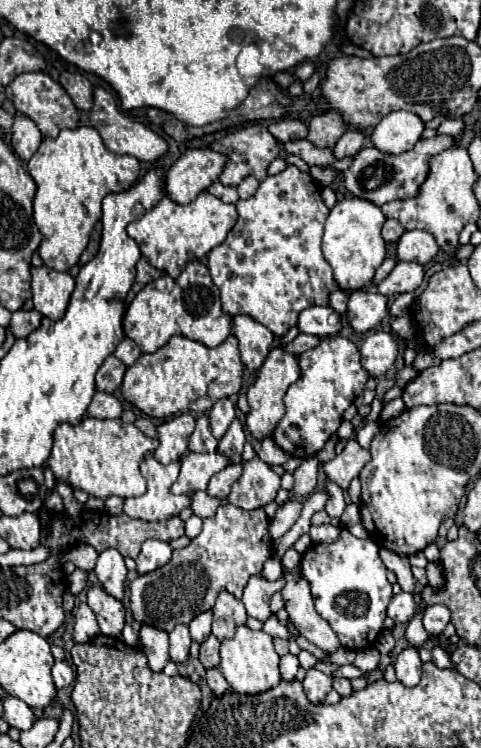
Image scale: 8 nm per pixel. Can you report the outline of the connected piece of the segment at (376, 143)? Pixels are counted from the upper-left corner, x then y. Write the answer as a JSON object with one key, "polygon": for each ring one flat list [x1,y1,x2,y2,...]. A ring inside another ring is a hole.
{"polygon":[[390,112,372,132,372,146,386,154,410,150,422,136,424,122,412,112]]}

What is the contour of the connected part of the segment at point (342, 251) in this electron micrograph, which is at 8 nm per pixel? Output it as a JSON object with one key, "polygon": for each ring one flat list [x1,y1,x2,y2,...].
{"polygon":[[344,198,330,210,330,216,324,224,322,252,334,270,334,280,340,290,358,290,372,282,376,268,386,258,386,242,380,234,384,222,386,218,382,210,360,198]]}

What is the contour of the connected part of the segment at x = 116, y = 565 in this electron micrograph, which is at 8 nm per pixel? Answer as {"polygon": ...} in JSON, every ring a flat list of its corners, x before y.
{"polygon":[[108,548,108,550,100,552,94,572,96,572,98,580,102,582,104,590,112,592,112,596,122,600,122,596,124,596,124,580,126,580,128,570,124,566,122,554,116,548]]}

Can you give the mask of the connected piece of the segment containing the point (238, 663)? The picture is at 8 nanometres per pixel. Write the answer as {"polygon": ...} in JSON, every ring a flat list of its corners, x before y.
{"polygon":[[246,626,236,628,234,638,222,642,220,656,222,656,220,672,224,674,232,692,254,696,254,694,260,694,260,692,266,692,266,690,278,686,278,682,280,682,280,672,278,672,280,656,274,652,272,636,268,636,262,630,254,632]]}

